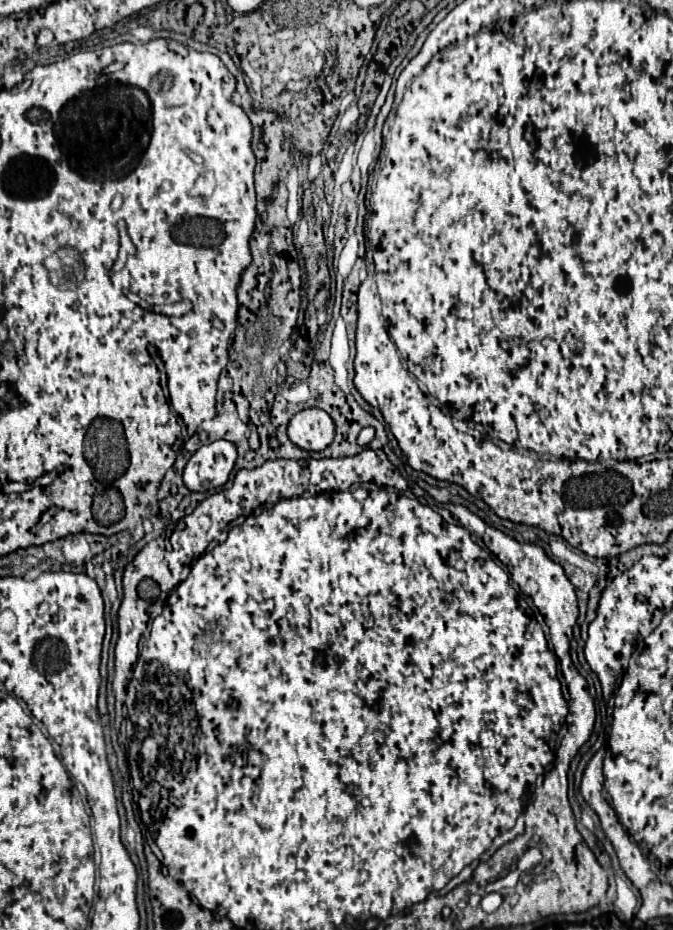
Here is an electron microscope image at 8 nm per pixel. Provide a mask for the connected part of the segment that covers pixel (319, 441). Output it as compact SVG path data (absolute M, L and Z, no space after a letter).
M302 410L292 416L288 424L288 438L302 450L322 452L334 440L334 422L324 410Z

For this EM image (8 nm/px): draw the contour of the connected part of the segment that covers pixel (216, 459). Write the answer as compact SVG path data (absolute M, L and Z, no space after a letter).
M216 440L196 450L184 468L184 484L194 492L208 492L224 486L236 464L236 446L228 440Z

